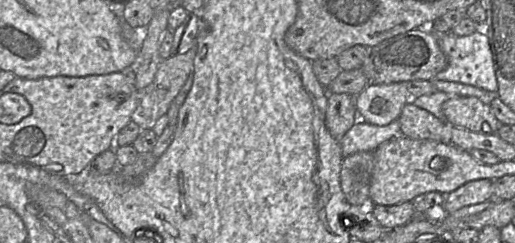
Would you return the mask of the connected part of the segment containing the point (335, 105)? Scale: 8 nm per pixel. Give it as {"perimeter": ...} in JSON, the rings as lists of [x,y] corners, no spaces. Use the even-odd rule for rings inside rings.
{"perimeter":[[[329,93],[325,125],[336,140],[340,140],[356,122],[355,96]]]}

